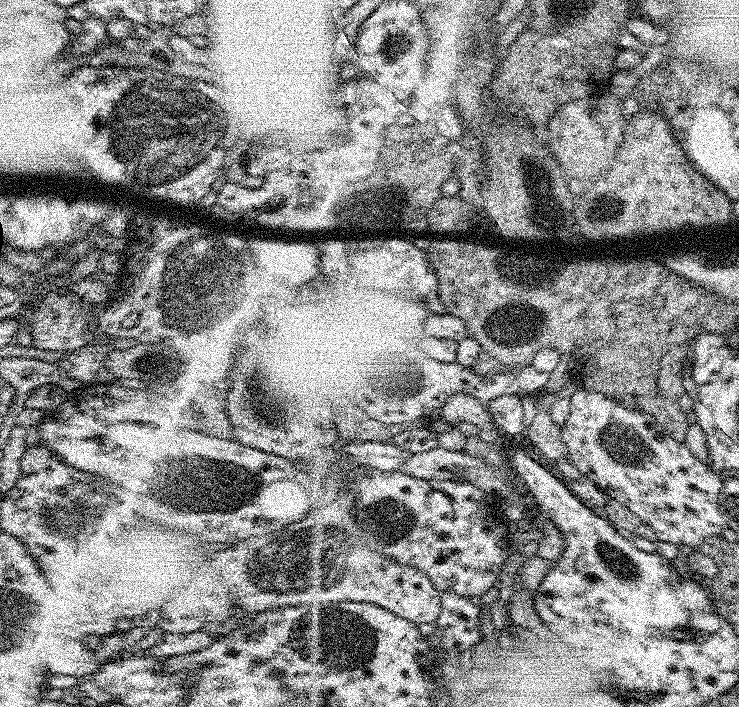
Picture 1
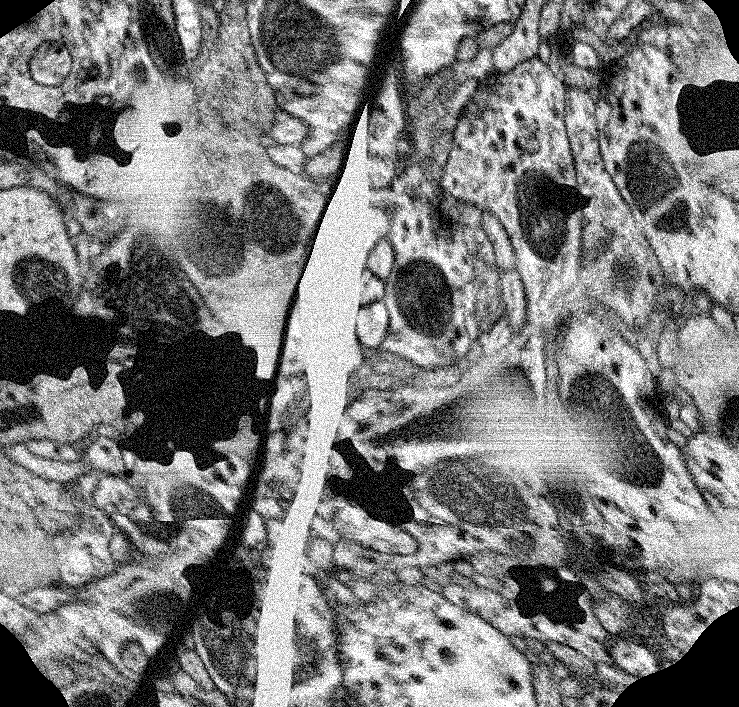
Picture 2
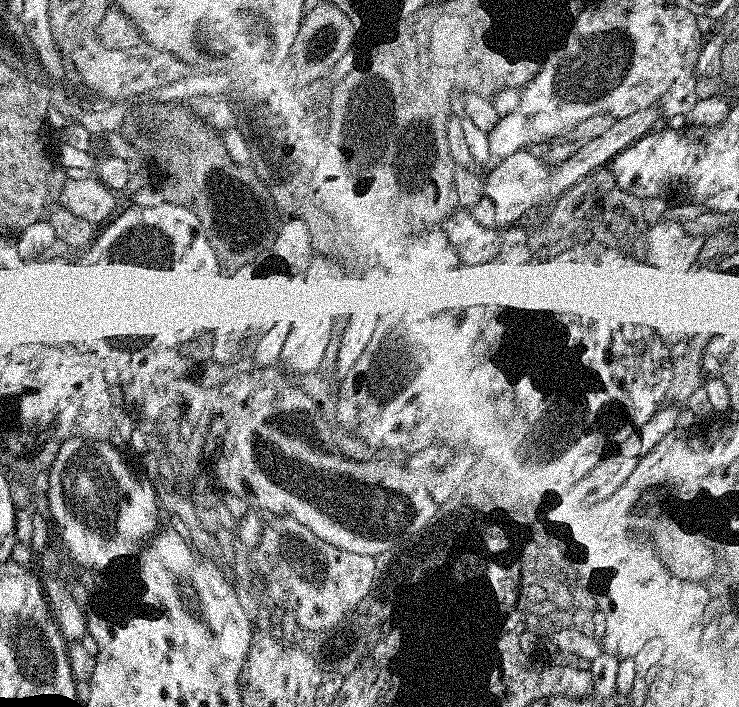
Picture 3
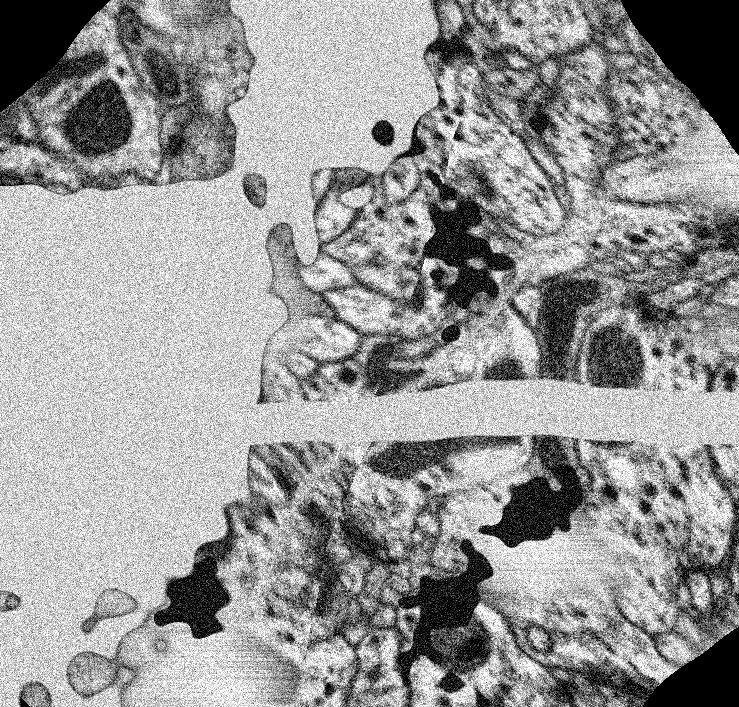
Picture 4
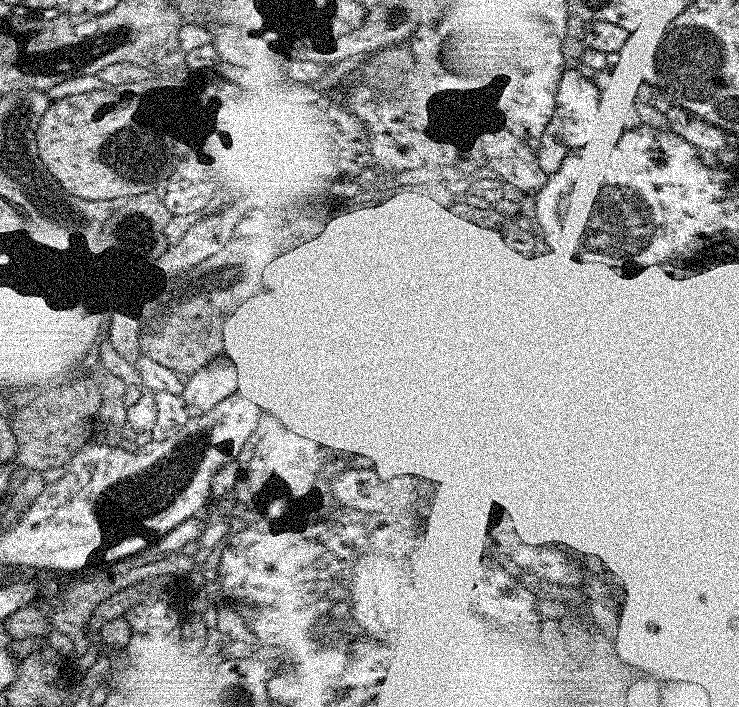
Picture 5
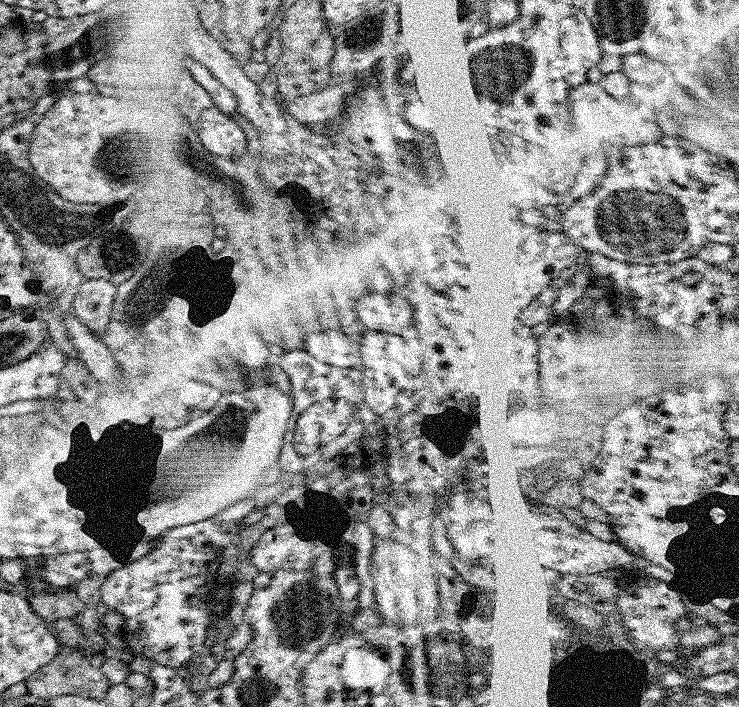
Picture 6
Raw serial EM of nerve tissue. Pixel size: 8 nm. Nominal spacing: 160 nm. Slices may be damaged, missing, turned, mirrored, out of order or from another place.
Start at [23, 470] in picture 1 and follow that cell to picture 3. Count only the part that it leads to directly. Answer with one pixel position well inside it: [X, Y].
[503, 684]

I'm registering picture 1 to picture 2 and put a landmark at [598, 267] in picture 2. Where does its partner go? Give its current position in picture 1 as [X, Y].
[317, 545]

